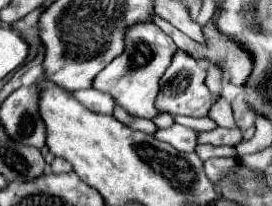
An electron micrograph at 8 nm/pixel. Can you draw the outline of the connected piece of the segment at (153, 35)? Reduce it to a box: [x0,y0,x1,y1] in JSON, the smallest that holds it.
[93,22,175,118]

